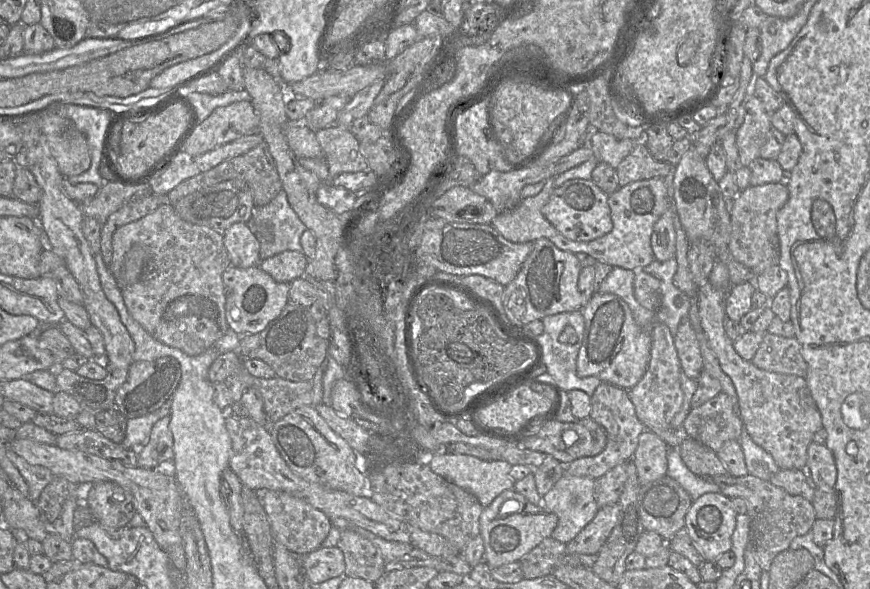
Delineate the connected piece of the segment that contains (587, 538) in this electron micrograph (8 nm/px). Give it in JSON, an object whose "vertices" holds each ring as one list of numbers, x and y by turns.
{"vertices":[[619,503,599,508,592,521,574,539,566,544,567,553,597,555,615,527,619,511]]}

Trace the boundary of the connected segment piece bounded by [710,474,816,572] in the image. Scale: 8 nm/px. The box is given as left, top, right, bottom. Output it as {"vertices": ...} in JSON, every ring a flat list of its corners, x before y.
{"vertices":[[730,474,710,477,720,492,729,498,742,498,747,503,750,519,750,545,763,571,768,572,773,559,789,549,794,538,807,534,816,520,812,503,803,495,791,495,784,489,756,476,735,477]]}

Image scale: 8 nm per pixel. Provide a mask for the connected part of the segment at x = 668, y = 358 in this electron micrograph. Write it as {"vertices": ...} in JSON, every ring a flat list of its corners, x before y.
{"vertices":[[661,322,652,328,652,345,647,369,641,380,628,390,636,415,644,427,660,437,669,448,679,448,687,436,682,429,673,429,671,422,681,410,684,394,681,389,682,368,670,329]]}

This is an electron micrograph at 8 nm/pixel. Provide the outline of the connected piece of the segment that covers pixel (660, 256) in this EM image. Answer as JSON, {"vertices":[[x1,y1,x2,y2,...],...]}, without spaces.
{"vertices":[[671,201,670,207,661,215,661,217,657,220,654,225,653,233,651,235,651,247,654,252,655,259,659,261,667,261,673,257,676,257,676,231,674,228,673,209,671,209]]}

